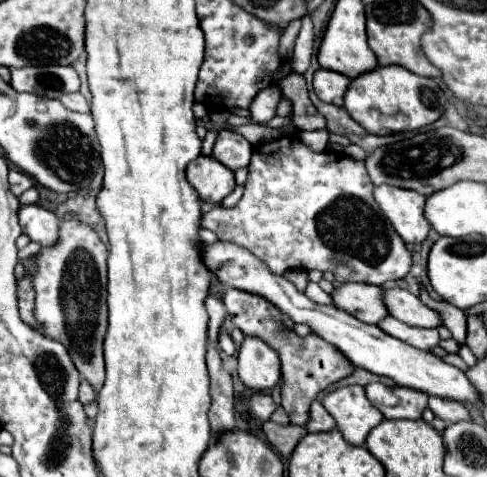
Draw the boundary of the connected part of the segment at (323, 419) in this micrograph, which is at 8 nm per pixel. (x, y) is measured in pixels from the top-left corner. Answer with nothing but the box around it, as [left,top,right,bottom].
[307,401,335,433]

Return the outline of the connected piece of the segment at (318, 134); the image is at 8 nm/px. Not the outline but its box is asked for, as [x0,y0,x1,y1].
[301,129,329,152]

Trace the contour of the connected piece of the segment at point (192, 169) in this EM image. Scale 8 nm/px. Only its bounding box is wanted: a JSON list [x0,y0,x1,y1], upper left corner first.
[187,155,235,203]

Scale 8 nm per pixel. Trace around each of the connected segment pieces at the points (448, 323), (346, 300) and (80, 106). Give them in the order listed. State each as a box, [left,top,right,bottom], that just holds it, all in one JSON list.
[[419,283,467,345],[331,283,389,325],[61,93,89,113]]

